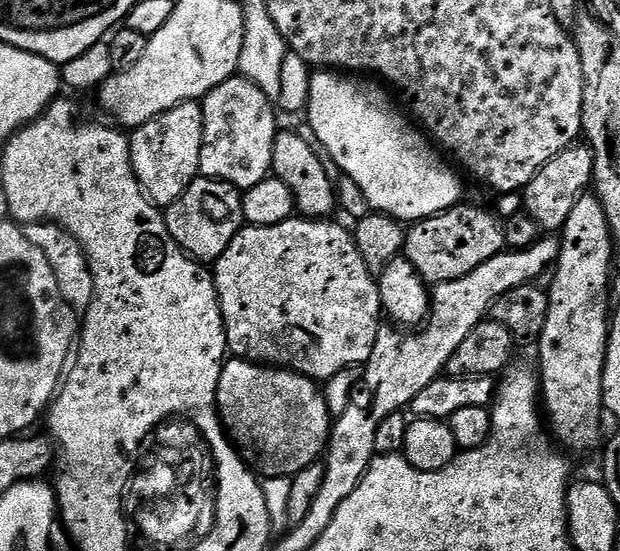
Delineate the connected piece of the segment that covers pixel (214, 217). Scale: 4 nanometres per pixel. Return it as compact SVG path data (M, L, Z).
M195 178L173 206L163 211L164 223L181 250L201 264L215 264L230 248L230 240L245 225L242 194L220 178Z

